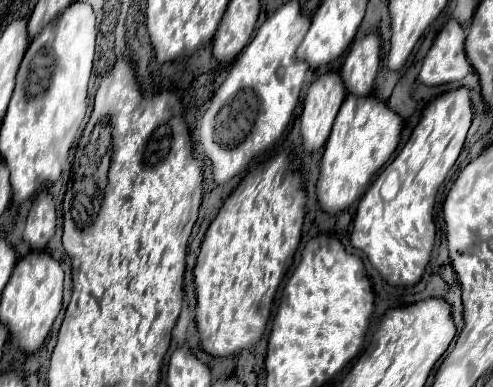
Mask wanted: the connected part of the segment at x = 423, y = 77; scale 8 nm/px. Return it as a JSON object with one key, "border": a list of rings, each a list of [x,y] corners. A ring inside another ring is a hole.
{"border":[[[450,20],[426,54],[418,80],[426,86],[440,86],[458,82],[470,74],[472,66],[464,52],[464,38],[464,28],[456,20]]]}

